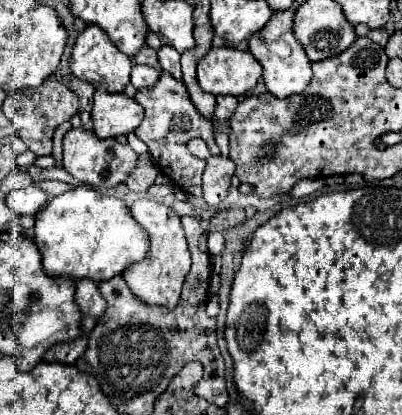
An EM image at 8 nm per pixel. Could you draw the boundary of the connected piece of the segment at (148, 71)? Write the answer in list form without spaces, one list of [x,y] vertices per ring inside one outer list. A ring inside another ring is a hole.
[[[135,64],[135,66],[133,66],[133,70],[131,70],[131,84],[133,84],[137,90],[151,88],[157,80],[159,80],[159,72],[157,72],[155,68]]]

